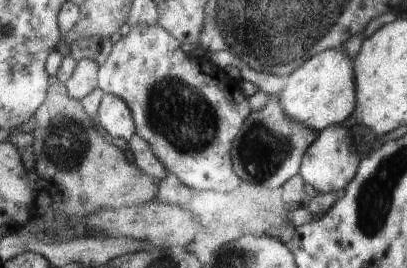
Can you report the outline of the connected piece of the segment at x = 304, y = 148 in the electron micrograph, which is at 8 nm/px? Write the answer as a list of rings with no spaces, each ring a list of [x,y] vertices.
[[[269,95],[270,99],[267,104],[258,111],[251,113],[245,119],[245,122],[238,130],[235,140],[233,140],[233,148],[231,148],[231,158],[233,158],[233,170],[235,174],[243,180],[243,182],[253,182],[253,184],[261,184],[267,188],[279,188],[283,186],[292,176],[301,172],[302,158],[308,152],[310,146],[317,140],[319,131],[304,127],[302,124],[295,122],[286,111],[282,109],[282,105],[277,95]]]

